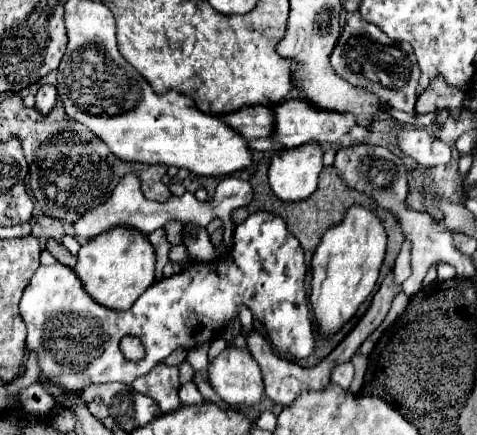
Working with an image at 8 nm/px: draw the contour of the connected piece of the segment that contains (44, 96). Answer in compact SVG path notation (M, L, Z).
M42 85L36 93L36 111L48 115L52 107L56 105L56 87L54 85Z

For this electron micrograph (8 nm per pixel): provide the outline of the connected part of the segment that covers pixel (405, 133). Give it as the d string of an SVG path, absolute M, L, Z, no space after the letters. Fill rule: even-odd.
M402 125L398 129L398 145L416 163L426 167L446 165L452 157L452 149L446 143L442 143L436 135L408 125Z

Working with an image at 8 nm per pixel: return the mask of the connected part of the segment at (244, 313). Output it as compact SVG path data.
M240 306L238 316L242 325L241 334L246 337L253 330L253 315L247 307Z

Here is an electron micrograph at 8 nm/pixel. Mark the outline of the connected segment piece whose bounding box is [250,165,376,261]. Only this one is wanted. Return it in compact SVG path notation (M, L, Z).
M256 165L256 171L254 171L254 175L250 177L250 183L252 183L252 187L254 187L256 209L266 209L266 211L274 211L274 213L282 215L282 219L284 219L286 225L288 225L288 231L290 231L294 237L298 237L298 241L300 241L300 245L302 245L302 249L304 249L306 261L312 259L312 253L314 253L316 245L320 243L322 233L324 233L328 227L340 223L348 207L352 207L352 205L358 203L358 205L364 205L364 207L376 211L376 203L372 201L372 197L368 197L368 195L364 195L364 193L360 193L360 191L356 191L356 189L348 189L348 185L344 185L344 181L338 177L338 173L334 171L334 167L324 167L324 169L322 169L316 193L312 193L312 197L308 197L308 199L304 199L304 201L300 201L300 203L298 203L298 201L286 203L286 201L280 201L278 197L272 195L272 191L270 191L270 187L268 187L268 183L266 183L266 167L264 167L264 165L262 165L262 169L260 169L260 165Z

